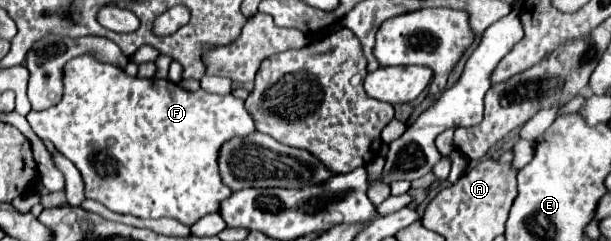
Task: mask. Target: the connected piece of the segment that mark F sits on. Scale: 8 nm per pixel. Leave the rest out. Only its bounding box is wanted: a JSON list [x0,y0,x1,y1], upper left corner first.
[26,53,256,225]

